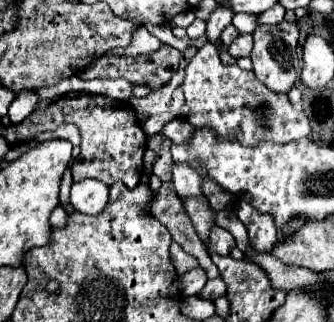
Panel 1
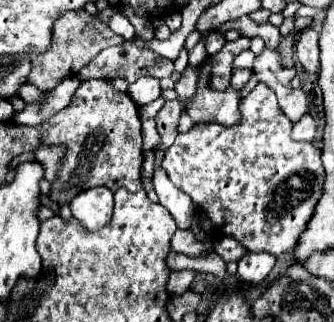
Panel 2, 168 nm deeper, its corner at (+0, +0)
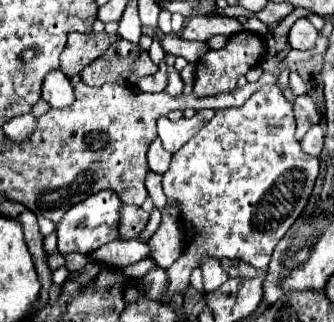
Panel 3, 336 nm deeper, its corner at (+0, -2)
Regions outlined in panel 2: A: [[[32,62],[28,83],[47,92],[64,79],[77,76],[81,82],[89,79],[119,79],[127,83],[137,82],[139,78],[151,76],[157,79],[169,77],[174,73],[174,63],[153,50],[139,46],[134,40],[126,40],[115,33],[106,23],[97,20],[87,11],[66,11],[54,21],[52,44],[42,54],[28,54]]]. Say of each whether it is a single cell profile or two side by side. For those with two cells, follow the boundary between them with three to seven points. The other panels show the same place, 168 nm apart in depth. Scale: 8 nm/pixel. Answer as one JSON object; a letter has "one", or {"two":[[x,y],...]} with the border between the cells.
{"A":{"two":[[126,40],[121,44],[103,48],[76,75]]}}

